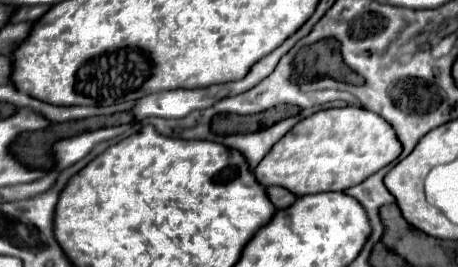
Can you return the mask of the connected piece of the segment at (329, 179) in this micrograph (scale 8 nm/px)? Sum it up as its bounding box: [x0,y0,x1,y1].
[254,107,402,195]

